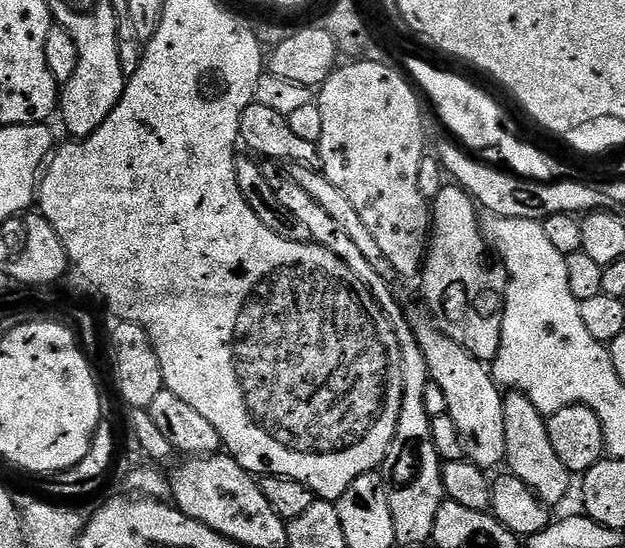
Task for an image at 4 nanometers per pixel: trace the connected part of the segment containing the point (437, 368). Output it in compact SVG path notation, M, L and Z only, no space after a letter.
M432 323L417 324L417 341L427 358L427 370L432 383L447 394L448 416L455 422L464 459L482 470L490 470L496 464L505 464L507 438L503 435L502 389L493 378L486 361L476 360L459 342L451 342Z

